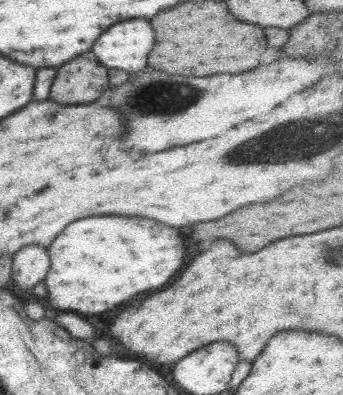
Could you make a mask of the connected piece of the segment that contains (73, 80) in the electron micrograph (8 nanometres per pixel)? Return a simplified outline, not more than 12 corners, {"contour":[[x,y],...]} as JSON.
{"contour":[[93,53],[61,65],[49,99],[61,105],[95,101],[107,71]]}

